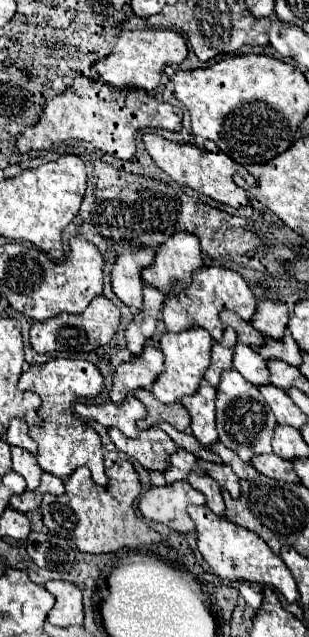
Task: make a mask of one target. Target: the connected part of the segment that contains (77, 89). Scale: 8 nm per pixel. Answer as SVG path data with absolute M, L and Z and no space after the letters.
M76 78L72 86L66 88L66 92L46 102L38 124L26 128L18 136L16 146L20 152L30 152L46 150L56 142L84 140L106 154L112 154L120 160L130 160L136 154L136 132L144 128L164 128L170 132L178 132L182 128L182 110L172 104L158 102L144 90L116 92L100 80Z

